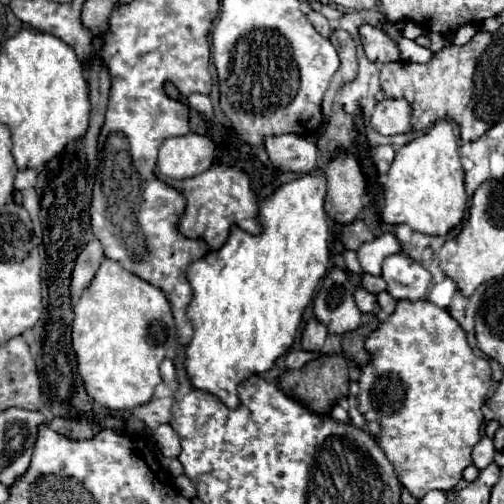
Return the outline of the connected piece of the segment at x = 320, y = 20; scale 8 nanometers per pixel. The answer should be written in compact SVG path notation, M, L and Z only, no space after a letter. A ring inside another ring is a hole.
M307 11L307 19L309 19L309 23L311 23L323 37L329 37L329 33L333 31L331 23L329 23L321 13L317 13L317 11Z

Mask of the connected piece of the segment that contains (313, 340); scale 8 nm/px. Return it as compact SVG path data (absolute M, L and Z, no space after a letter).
M317 319L309 321L303 329L303 335L301 335L301 347L303 351L321 351L323 349L323 343L325 343L325 337L327 337L327 329L325 325L321 325Z

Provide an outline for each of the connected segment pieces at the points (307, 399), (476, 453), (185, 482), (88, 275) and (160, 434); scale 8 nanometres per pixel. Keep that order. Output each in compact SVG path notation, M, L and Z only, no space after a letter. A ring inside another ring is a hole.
M321 355L309 363L305 363L301 369L287 369L279 377L279 389L305 405L309 411L313 411L319 417L325 417L331 413L333 403L337 403L341 397L349 395L349 367L347 359L343 355Z
M483 435L481 441L473 447L473 465L477 469L485 469L489 463L493 463L493 441L491 437Z
M179 475L177 479L175 479L175 485L179 487L179 491L187 497L187 499L193 499L195 495L197 495L197 491L195 491L195 487L193 487L193 483L185 477L185 475Z
M91 241L75 259L75 269L71 273L71 297L79 299L79 295L87 289L93 281L101 261L103 261L103 247L99 241Z
M159 425L153 433L153 441L157 449L163 453L163 457L177 457L181 453L179 435L171 429L171 425Z

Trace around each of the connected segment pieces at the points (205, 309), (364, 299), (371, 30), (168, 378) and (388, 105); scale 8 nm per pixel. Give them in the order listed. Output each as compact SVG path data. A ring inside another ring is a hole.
M305 173L285 185L279 185L269 197L259 201L261 233L251 235L233 225L229 239L217 251L209 251L201 261L193 261L187 269L187 279L193 297L187 309L187 319L193 325L193 339L187 345L185 369L193 387L217 395L225 405L237 407L237 385L251 375L271 369L271 365L289 351L305 307L313 301L313 293L323 279L329 263L329 225L323 209L325 173Z
M363 287L355 289L355 303L359 307L361 313L373 313L373 315L381 315L381 307L377 305L377 299L373 293L365 291Z
M361 25L359 37L369 61L375 61L375 63L399 61L399 49L383 29L377 29L373 25Z
M163 359L163 363L161 363L161 377L163 377L163 381L173 389L173 391L177 391L177 379L175 379L175 365L173 365L173 361L171 359Z
M385 99L379 101L371 125L381 135L399 135L411 131L411 105L405 99Z

